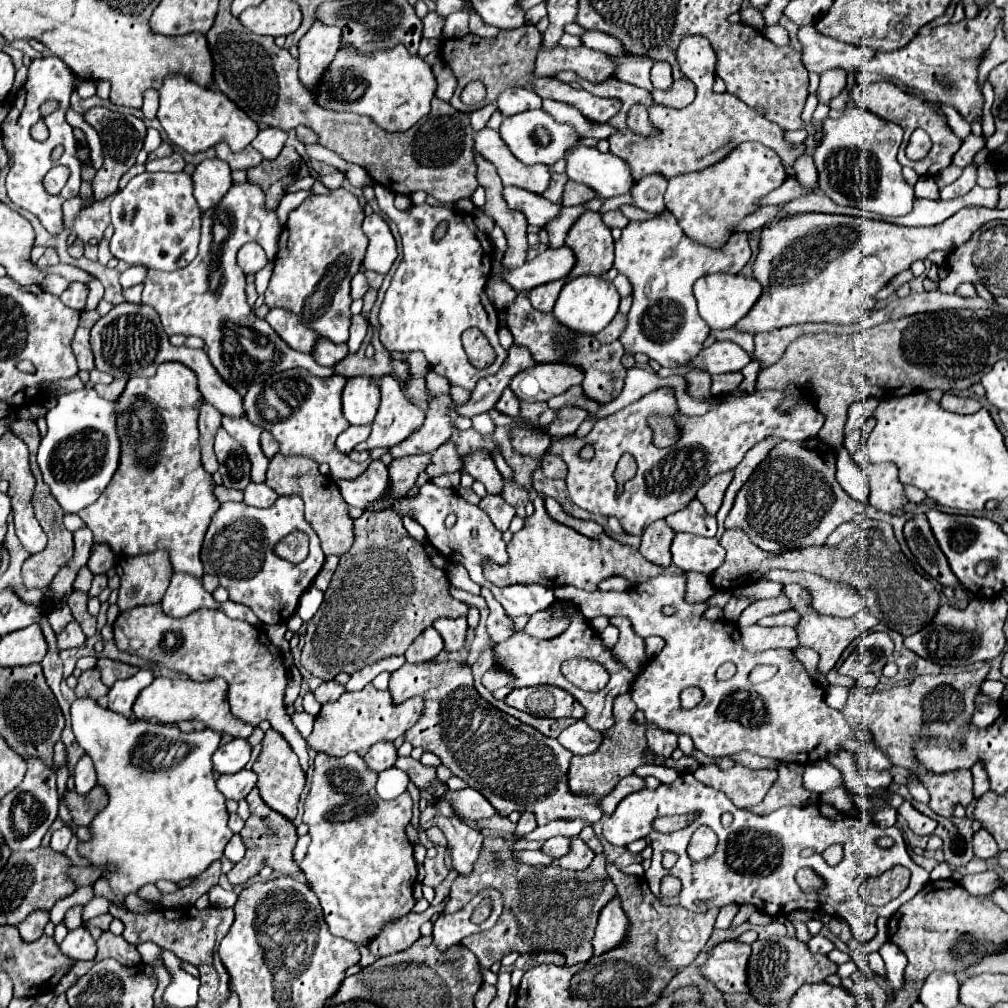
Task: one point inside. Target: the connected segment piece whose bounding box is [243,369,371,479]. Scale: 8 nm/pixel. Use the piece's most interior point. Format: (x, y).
(302, 412)

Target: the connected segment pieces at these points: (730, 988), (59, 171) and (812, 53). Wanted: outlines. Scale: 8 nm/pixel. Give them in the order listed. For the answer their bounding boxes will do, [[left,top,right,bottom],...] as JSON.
[[703,941,751,993],[43,167,69,190],[797,25,877,73]]

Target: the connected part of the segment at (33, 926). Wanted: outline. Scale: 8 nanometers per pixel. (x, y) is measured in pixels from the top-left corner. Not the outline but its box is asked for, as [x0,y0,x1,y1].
[17,911,49,943]

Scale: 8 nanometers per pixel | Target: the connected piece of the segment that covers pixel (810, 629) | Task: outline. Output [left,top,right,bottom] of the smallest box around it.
[783,585,879,675]

